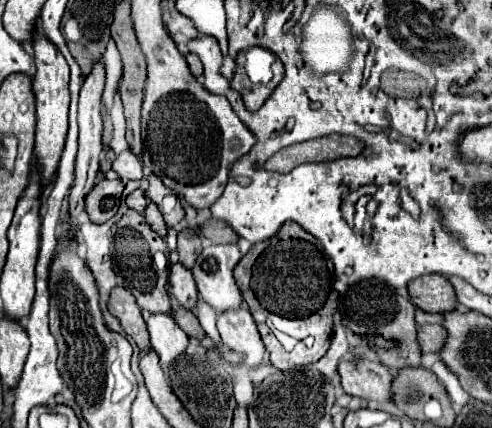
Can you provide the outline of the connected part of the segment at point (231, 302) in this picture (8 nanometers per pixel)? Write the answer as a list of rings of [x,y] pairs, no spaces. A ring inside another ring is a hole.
[[[208,245],[192,267],[200,297],[218,313],[242,307],[244,299],[232,277],[232,269],[240,257],[236,245]]]

